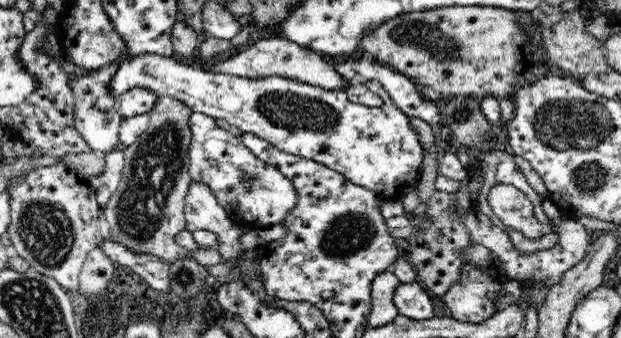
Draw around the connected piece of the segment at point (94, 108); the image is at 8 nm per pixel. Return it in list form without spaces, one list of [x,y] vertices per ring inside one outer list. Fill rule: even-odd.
[[[121,58],[114,60],[112,65],[99,69],[94,73],[88,73],[86,76],[69,76],[69,86],[72,88],[74,95],[74,124],[76,130],[82,136],[86,143],[87,149],[99,151],[108,154],[113,152],[119,144],[119,130],[123,118],[116,107],[116,97],[111,95],[108,82],[112,80],[123,63]]]

